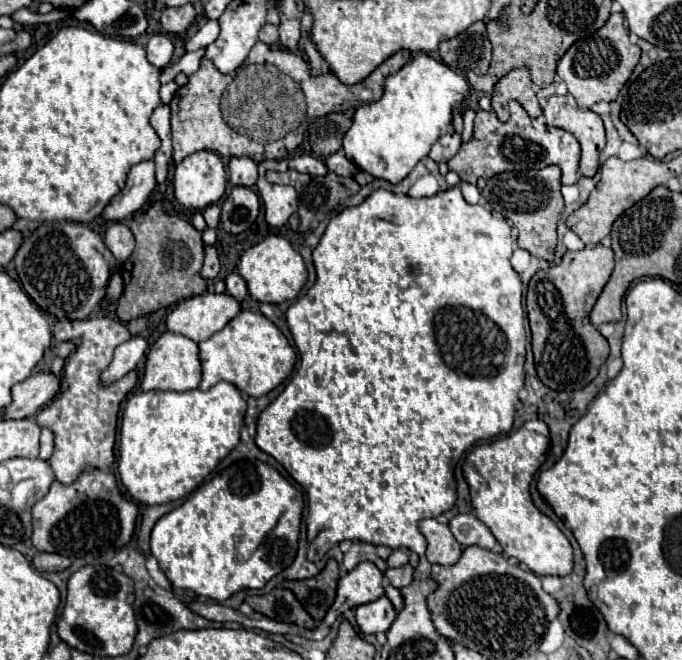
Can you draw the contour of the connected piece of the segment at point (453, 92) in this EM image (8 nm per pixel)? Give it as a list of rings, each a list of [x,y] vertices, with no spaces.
[[[417,54],[399,72],[385,78],[383,96],[377,102],[361,104],[355,110],[353,124],[343,136],[343,152],[359,170],[375,178],[387,180],[391,184],[397,184],[415,168],[415,164],[423,156],[429,154],[433,142],[437,142],[439,136],[451,130],[451,110],[459,108],[467,96],[469,96],[469,84],[461,74],[453,72],[443,62],[427,54]]]

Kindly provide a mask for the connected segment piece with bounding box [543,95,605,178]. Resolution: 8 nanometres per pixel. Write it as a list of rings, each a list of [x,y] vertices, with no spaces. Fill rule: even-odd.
[[[552,95],[543,106],[543,116],[549,126],[571,132],[581,144],[579,172],[593,178],[599,168],[599,152],[605,146],[605,128],[599,114],[589,108],[579,108],[569,102],[568,95]]]

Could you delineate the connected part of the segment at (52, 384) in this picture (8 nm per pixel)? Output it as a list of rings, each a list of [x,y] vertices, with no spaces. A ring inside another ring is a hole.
[[[37,372],[13,386],[13,402],[5,410],[5,418],[29,418],[37,414],[57,392],[61,378],[53,372]]]

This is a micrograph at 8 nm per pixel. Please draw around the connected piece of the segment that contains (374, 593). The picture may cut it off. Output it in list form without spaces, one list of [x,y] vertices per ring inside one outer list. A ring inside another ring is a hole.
[[[373,562],[357,564],[351,572],[347,572],[347,576],[339,580],[335,602],[327,612],[331,622],[345,610],[381,598],[385,594],[381,582],[383,582],[383,574]]]

